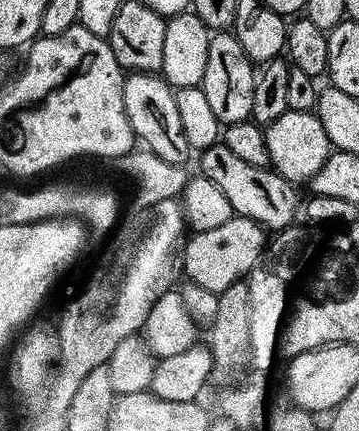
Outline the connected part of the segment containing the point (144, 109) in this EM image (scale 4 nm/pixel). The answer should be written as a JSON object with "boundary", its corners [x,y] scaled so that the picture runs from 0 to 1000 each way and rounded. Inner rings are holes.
{"boundary":[[[362,169],[340,186],[345,216],[345,262],[357,271],[357,290],[368,299],[376,325],[398,343],[468,378],[515,381],[515,369],[535,360],[535,343],[513,318],[513,299],[501,292],[501,262],[490,255],[487,204],[476,202],[448,172],[398,174]]]}

